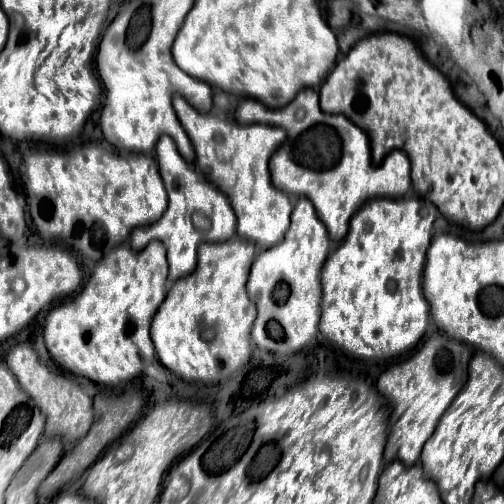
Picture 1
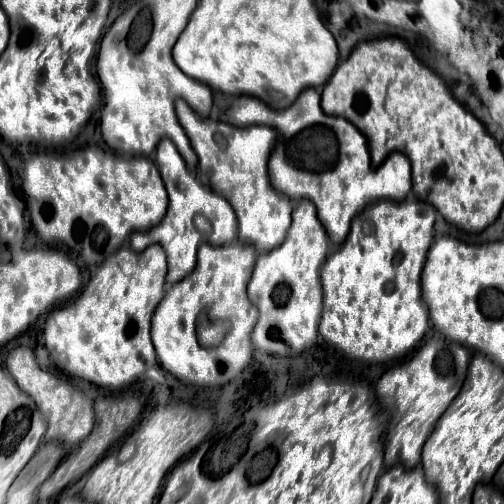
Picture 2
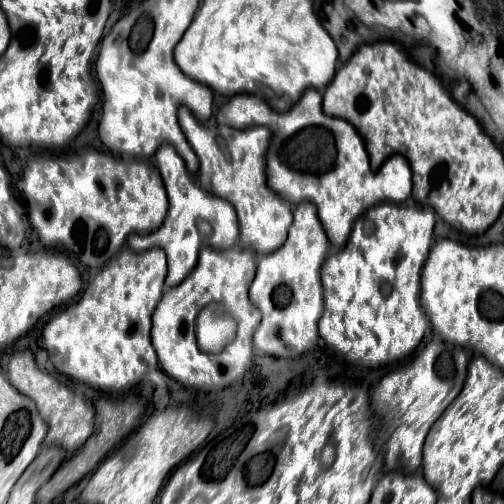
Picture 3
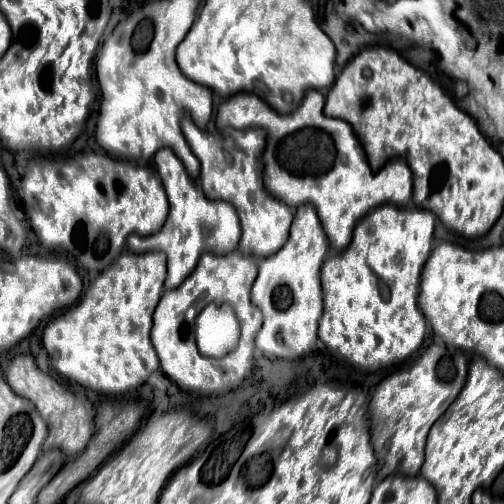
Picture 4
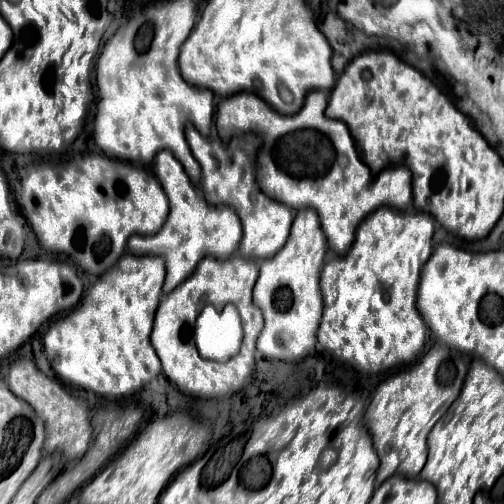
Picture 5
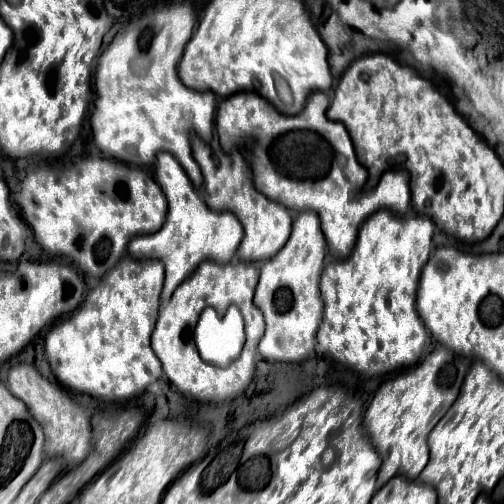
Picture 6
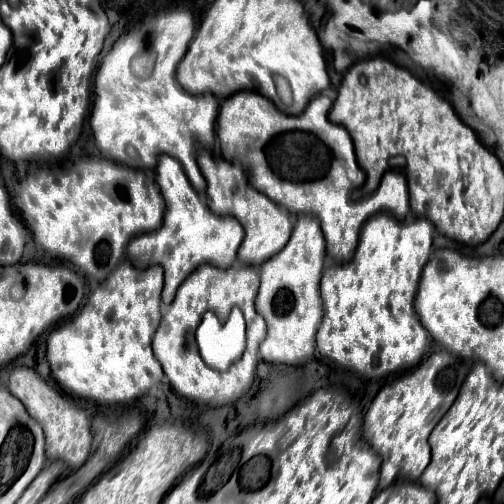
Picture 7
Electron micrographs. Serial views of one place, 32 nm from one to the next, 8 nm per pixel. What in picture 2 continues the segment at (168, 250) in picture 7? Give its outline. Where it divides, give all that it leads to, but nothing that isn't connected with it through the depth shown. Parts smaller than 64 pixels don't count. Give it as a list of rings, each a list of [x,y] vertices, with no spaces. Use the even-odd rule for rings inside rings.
[[[162,140],[156,148],[156,164],[160,170],[160,176],[164,180],[170,204],[164,220],[154,226],[152,230],[146,232],[132,232],[130,236],[130,248],[136,252],[146,250],[150,244],[160,244],[166,250],[168,256],[168,284],[180,282],[192,268],[196,266],[196,252],[200,244],[212,244],[212,246],[222,246],[222,244],[232,244],[238,238],[238,228],[236,228],[236,214],[232,212],[232,206],[228,200],[216,196],[210,188],[204,188],[198,182],[196,172],[192,172],[184,160],[178,156],[176,146],[170,140]]]

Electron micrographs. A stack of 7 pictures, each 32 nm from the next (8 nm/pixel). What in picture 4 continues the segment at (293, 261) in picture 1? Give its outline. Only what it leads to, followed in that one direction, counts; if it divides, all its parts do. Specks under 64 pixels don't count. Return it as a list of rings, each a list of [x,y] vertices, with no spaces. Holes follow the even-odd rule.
[[[298,208],[288,242],[268,258],[258,262],[258,278],[252,286],[252,302],[262,310],[264,324],[256,336],[256,348],[266,358],[296,360],[310,354],[318,342],[318,320],[322,316],[320,268],[328,250],[328,240],[320,228],[314,208]]]

